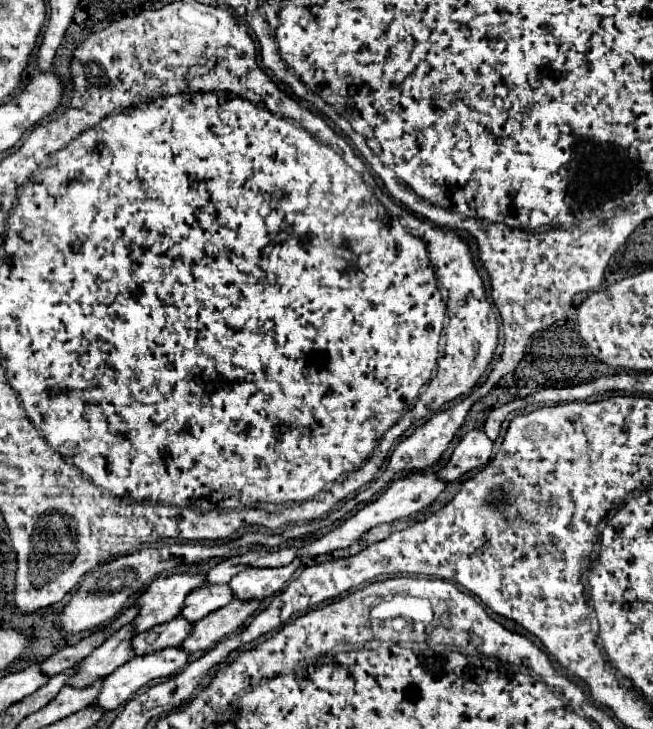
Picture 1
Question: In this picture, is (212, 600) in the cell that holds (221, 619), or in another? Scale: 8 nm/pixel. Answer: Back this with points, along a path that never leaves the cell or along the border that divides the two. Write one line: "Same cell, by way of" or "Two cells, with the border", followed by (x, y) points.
Two cells, with the border (193, 623), (202, 621), (202, 618), (205, 618), (208, 614), (213, 614), (216, 610), (221, 610), (224, 606), (230, 604), (233, 599)

